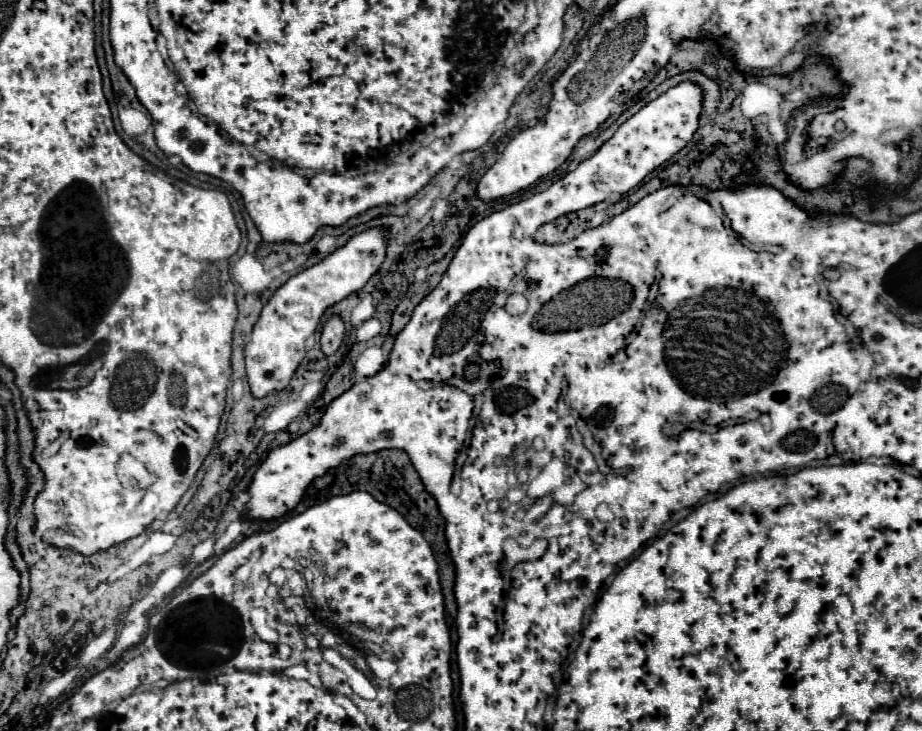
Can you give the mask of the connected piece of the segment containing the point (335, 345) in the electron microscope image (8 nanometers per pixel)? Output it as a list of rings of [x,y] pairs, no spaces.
[[[333,316],[325,326],[323,326],[323,334],[321,334],[321,350],[325,356],[331,356],[339,350],[341,342],[345,336],[345,326],[343,320],[339,316]]]

